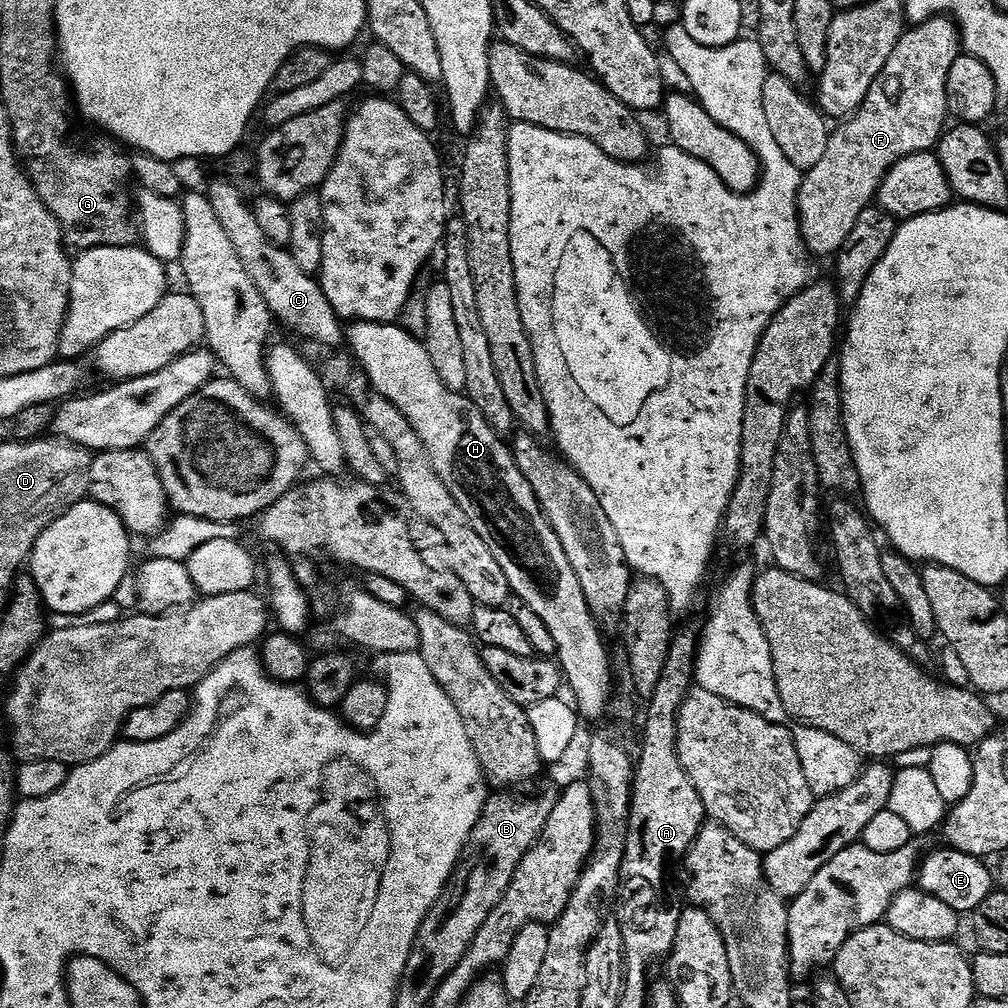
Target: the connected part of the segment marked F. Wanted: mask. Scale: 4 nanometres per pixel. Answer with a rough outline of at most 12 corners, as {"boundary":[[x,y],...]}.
{"boundary":[[948,16],[909,27],[803,173],[800,233],[835,257],[886,174],[931,152],[961,55]]}

